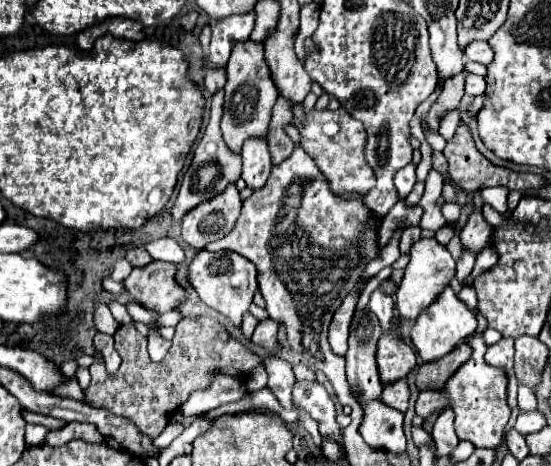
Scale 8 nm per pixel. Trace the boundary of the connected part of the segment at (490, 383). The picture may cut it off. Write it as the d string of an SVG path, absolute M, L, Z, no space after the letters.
M473 338L471 342L473 356L447 380L441 390L421 392L415 404L415 410L421 418L429 418L431 414L443 414L445 410L455 412L455 430L459 440L473 442L475 448L497 448L505 438L505 426L511 416L511 408L507 404L507 372L503 368L491 366L483 360L485 342L481 338Z

